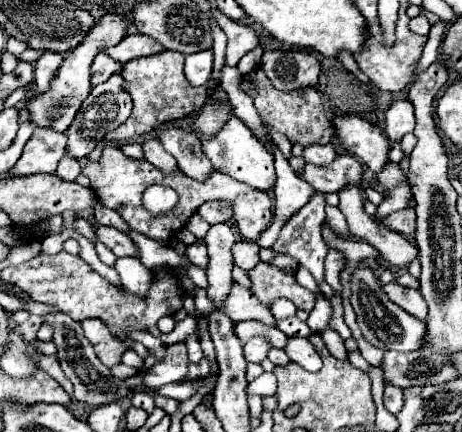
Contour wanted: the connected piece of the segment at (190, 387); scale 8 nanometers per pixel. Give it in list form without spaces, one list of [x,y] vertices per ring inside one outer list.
[[[200,379],[200,381],[186,381],[186,383],[180,383],[180,385],[164,385],[160,387],[156,394],[164,397],[172,397],[176,401],[188,401],[190,397],[194,397],[194,393],[206,383],[206,379]]]

